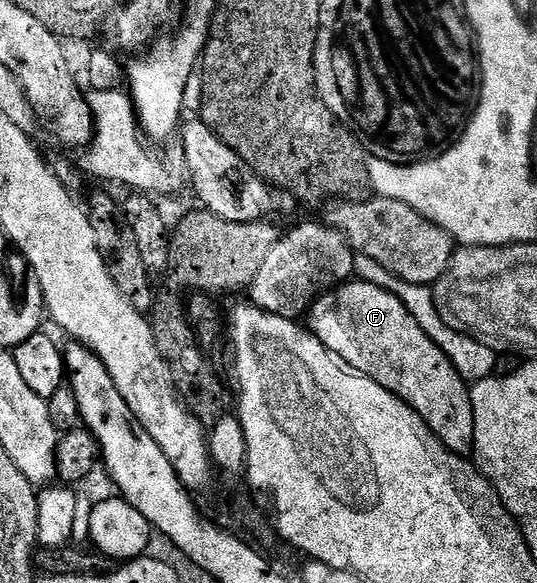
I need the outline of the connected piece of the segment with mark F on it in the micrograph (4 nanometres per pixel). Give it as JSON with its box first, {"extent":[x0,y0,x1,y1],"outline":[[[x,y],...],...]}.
{"extent":[308,279,474,457],"outline":[[[359,279],[339,284],[311,304],[308,327],[332,354],[340,354],[361,376],[372,378],[420,414],[448,451],[465,457],[473,453],[474,411],[467,381],[391,292]]]}

